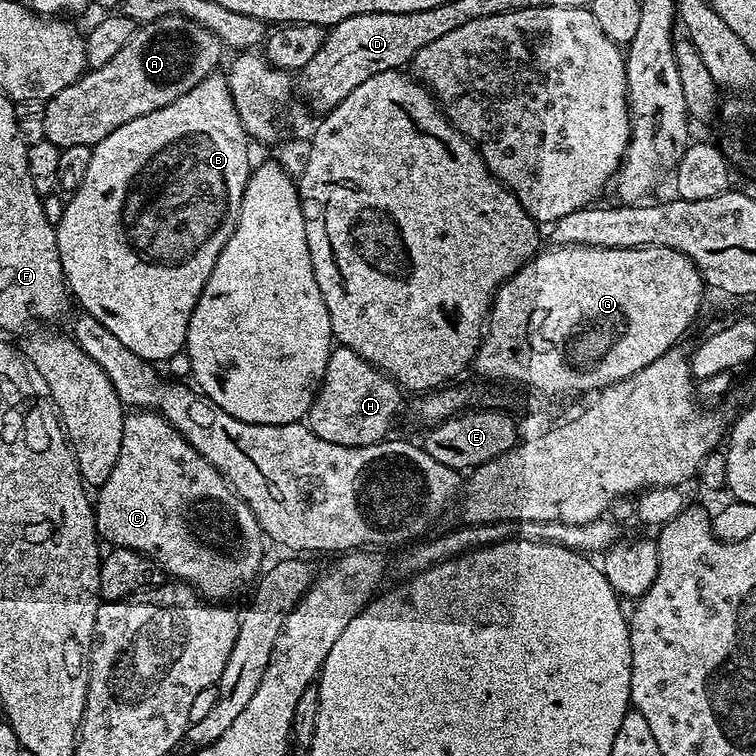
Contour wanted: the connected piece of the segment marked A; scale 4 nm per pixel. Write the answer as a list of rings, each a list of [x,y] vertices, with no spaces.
[[[163,16],[149,24],[142,24],[133,32],[130,42],[110,58],[100,68],[85,71],[74,83],[66,86],[66,90],[58,90],[43,105],[44,132],[43,139],[49,140],[55,148],[69,148],[70,146],[95,146],[106,138],[106,134],[114,134],[118,126],[126,126],[139,116],[150,114],[154,110],[162,110],[162,106],[170,106],[182,94],[192,89],[203,76],[213,75],[216,63],[220,60],[222,45],[202,26],[190,22],[181,16]]]

